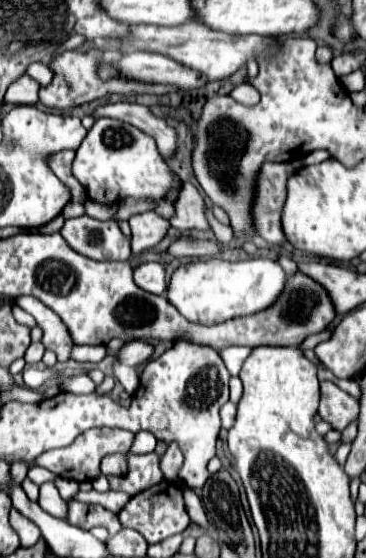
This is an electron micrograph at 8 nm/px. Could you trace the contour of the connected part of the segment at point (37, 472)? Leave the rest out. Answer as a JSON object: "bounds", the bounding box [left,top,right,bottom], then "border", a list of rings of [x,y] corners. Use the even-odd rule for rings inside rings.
{"bounds":[27,467,53,485],"border":[[[33,467],[33,469],[29,469],[29,473],[27,473],[27,477],[33,481],[33,483],[37,483],[37,485],[41,485],[41,483],[45,483],[47,479],[51,479],[53,475],[47,471],[47,469],[43,469],[43,467]]]}

